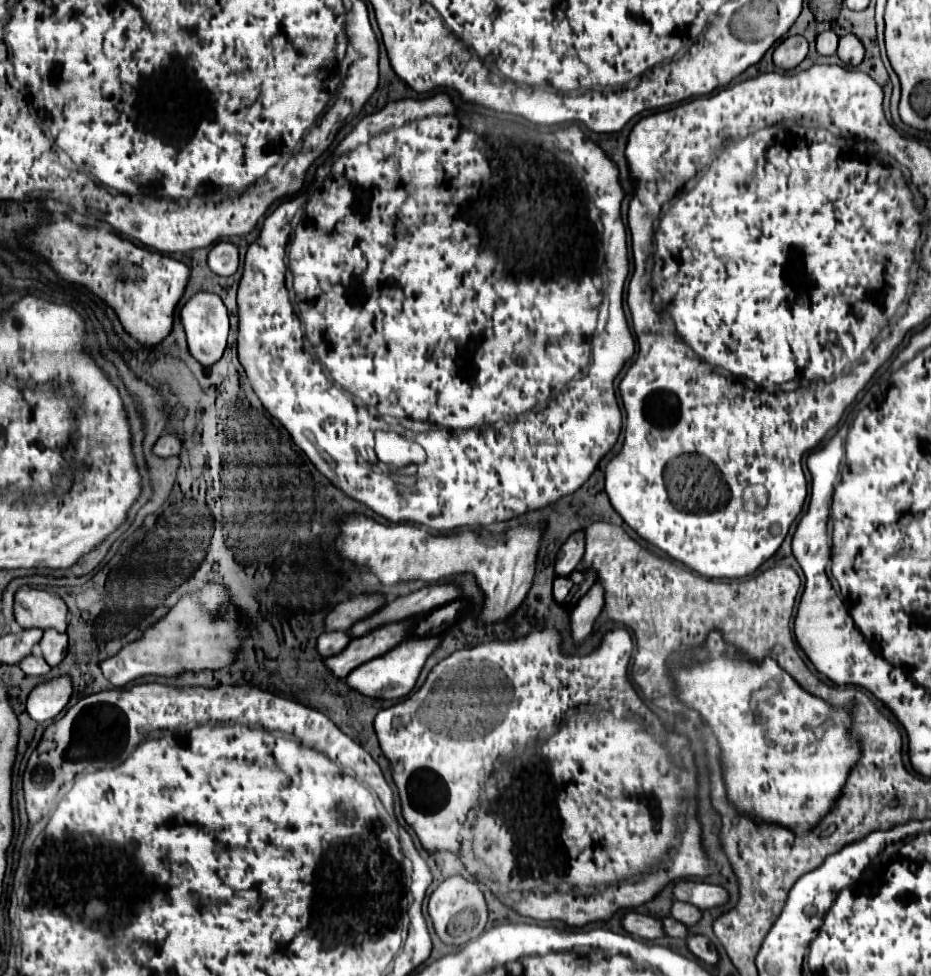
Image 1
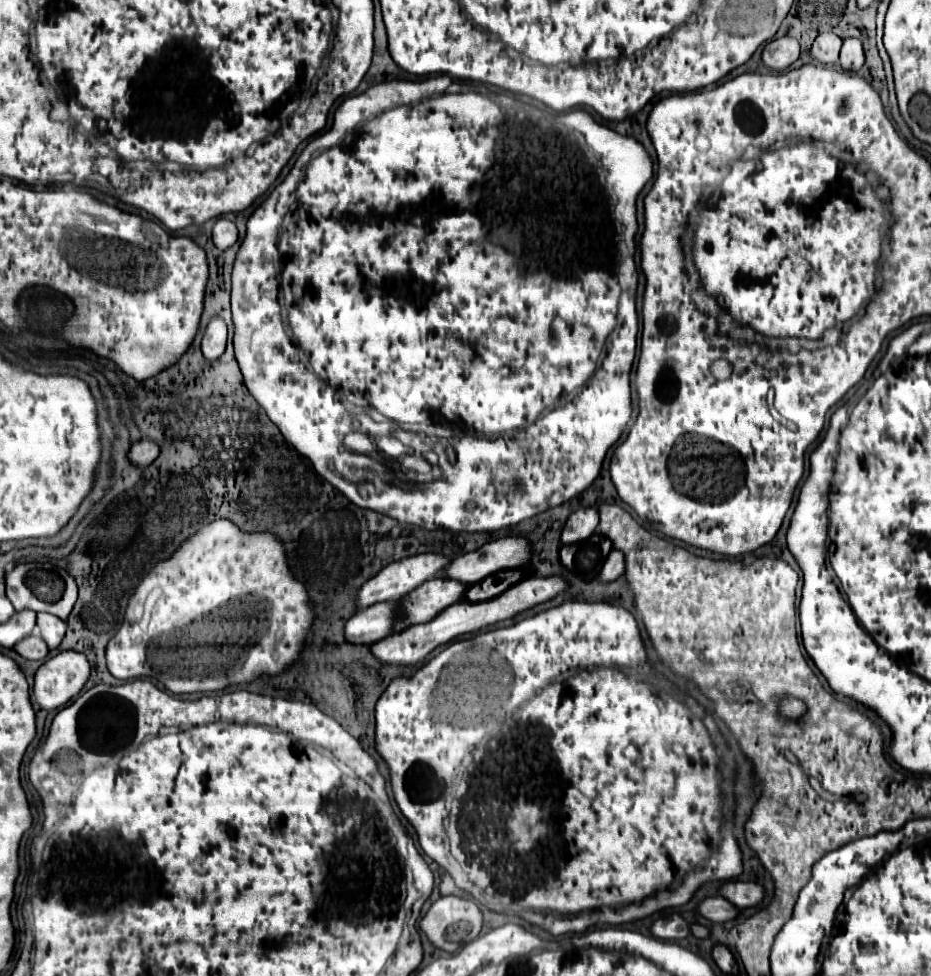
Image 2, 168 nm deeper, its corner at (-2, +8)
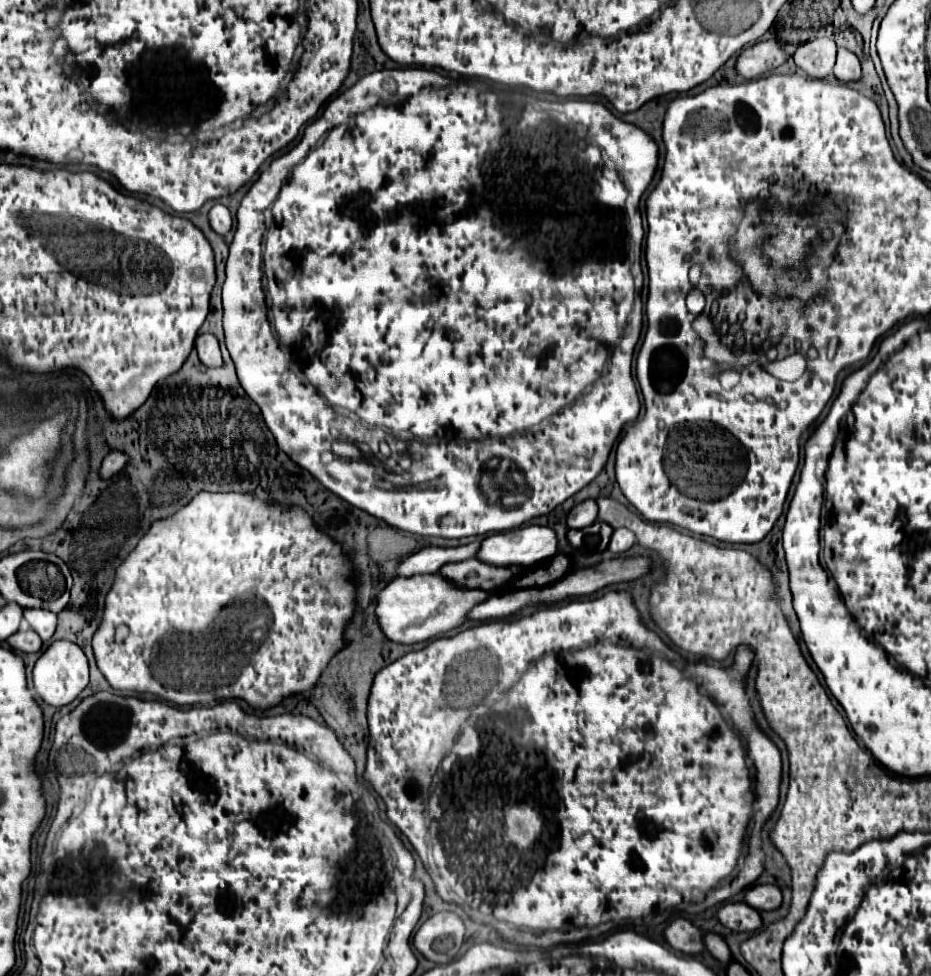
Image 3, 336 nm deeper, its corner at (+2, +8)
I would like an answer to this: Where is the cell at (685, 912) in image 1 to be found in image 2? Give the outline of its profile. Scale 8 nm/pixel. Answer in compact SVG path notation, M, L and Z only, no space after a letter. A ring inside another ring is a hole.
M707 897L703 899L699 905L697 905L697 911L709 919L709 921L715 921L715 923L723 923L723 921L729 921L737 915L737 907L731 905L729 901L721 899L721 897Z

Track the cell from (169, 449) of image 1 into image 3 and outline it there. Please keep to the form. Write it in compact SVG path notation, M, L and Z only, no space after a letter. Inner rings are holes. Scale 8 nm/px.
M111 451L111 453L103 459L103 463L101 463L99 477L101 477L101 479L113 477L117 471L121 471L121 469L125 467L125 463L127 463L127 455L123 455L121 451Z

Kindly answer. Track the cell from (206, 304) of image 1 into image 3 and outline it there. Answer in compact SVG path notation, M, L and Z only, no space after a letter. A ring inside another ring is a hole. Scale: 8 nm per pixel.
M199 335L195 341L195 347L199 351L199 359L207 367L219 367L221 365L221 351L219 341L215 335Z

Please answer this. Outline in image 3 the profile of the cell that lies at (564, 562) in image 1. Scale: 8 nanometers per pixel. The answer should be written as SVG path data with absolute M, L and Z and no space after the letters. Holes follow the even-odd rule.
M587 499L579 505L575 505L567 517L567 525L571 529L579 529L579 527L587 527L591 523L595 523L597 519L597 503L595 499Z

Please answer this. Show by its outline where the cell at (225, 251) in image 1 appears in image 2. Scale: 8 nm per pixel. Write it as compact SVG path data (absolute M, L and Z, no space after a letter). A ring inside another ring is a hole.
M219 219L213 227L213 243L217 249L221 251L227 251L229 247L233 247L237 243L237 227L227 221L227 219Z

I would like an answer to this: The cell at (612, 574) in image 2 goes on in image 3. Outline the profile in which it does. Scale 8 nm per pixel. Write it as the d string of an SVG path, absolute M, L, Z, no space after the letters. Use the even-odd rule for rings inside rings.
M621 527L621 529L615 529L615 531L613 531L609 549L611 549L613 553L625 553L627 549L631 549L633 543L635 543L635 533L631 533L629 529Z

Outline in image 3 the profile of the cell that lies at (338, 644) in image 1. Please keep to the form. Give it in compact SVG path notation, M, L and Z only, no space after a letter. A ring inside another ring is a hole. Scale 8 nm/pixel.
M413 575L413 577L397 577L393 579L379 595L375 613L379 617L383 633L395 643L421 643L431 637L443 635L467 619L469 611L487 601L491 597L489 591L483 589L463 589L449 579L435 575Z

